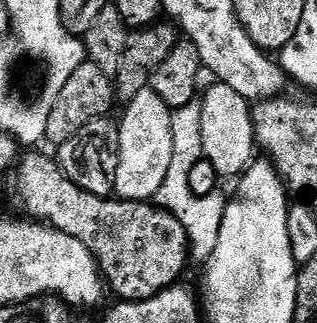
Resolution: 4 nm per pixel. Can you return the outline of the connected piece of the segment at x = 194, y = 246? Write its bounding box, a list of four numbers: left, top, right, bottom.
[154,101,228,264]

